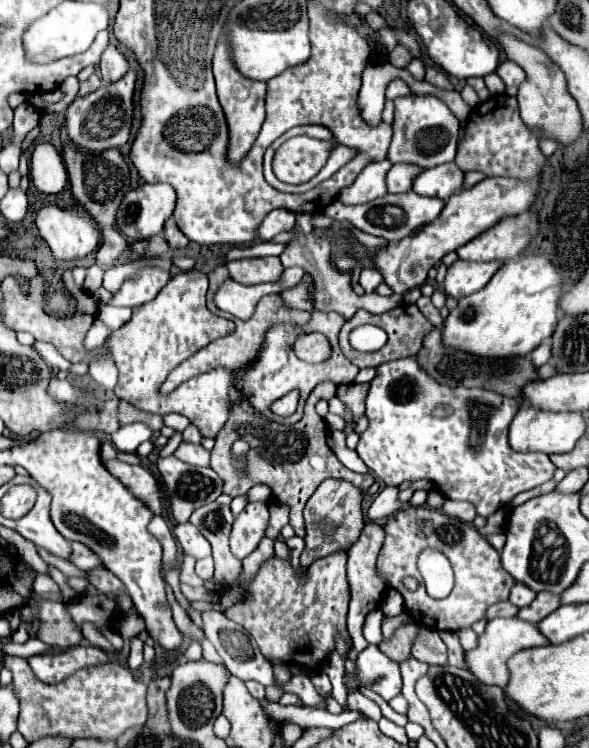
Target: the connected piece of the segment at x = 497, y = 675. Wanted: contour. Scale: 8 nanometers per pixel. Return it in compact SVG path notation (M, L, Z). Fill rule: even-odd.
M493 618L487 622L485 632L479 636L479 646L467 652L467 666L483 684L495 684L495 686L505 688L509 682L507 658L519 650L533 648L533 646L545 646L545 644L549 644L549 640L541 634L537 624L525 622L521 618Z

